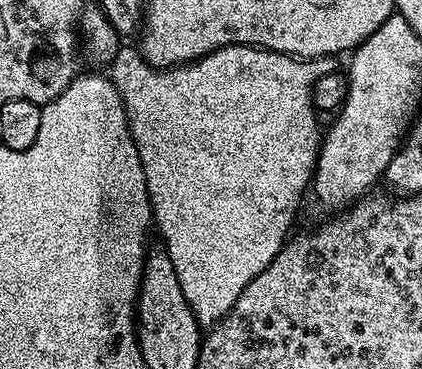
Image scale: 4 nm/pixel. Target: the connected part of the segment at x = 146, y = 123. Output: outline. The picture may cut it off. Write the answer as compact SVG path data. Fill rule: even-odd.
M229 45L223 49L217 49L211 53L205 53L197 61L189 65L179 65L172 69L156 69L142 58L141 52L137 48L126 49L119 47L116 55L110 61L108 66L109 76L112 78L114 85L120 91L120 99L122 106L126 112L128 119L128 127L132 139L136 143L136 151L140 155L140 163L144 167L144 175L148 183L148 195L150 196L150 211L152 214L153 224L156 226L156 233L162 236L161 248L164 250L168 259L172 259L172 267L176 267L176 279L180 279L180 291L184 291L184 299L188 301L188 307L193 311L194 317L198 320L199 326L213 327L224 319L224 315L228 315L228 311L232 311L232 307L236 303L236 299L240 299L240 295L244 291L244 287L248 287L248 283L252 283L252 279L256 279L256 275L260 275L260 271L264 271L264 267L268 267L268 263L272 263L272 259L276 259L276 255L281 251L283 245L286 244L291 236L290 228L294 225L294 216L298 213L298 207L302 203L302 196L308 193L314 180L314 169L318 166L318 147L320 144L320 129L318 133L318 117L319 114L314 108L314 85L320 79L320 75L331 72L331 62L326 59L303 59L301 57L291 57L288 53L277 53L271 49L258 49L255 45Z

